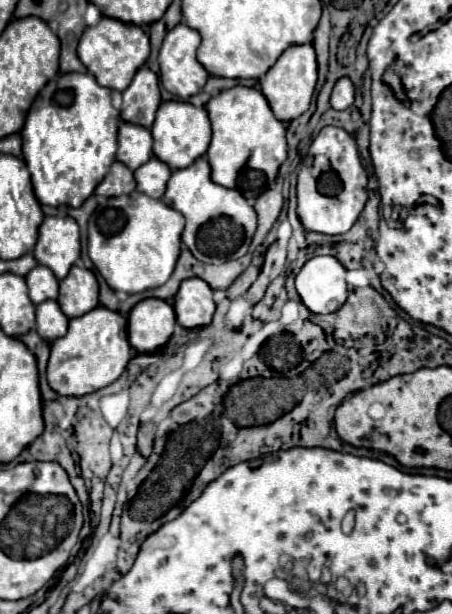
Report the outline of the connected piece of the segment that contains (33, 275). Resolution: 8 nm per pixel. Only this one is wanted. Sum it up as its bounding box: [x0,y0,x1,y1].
[26,265,58,305]

